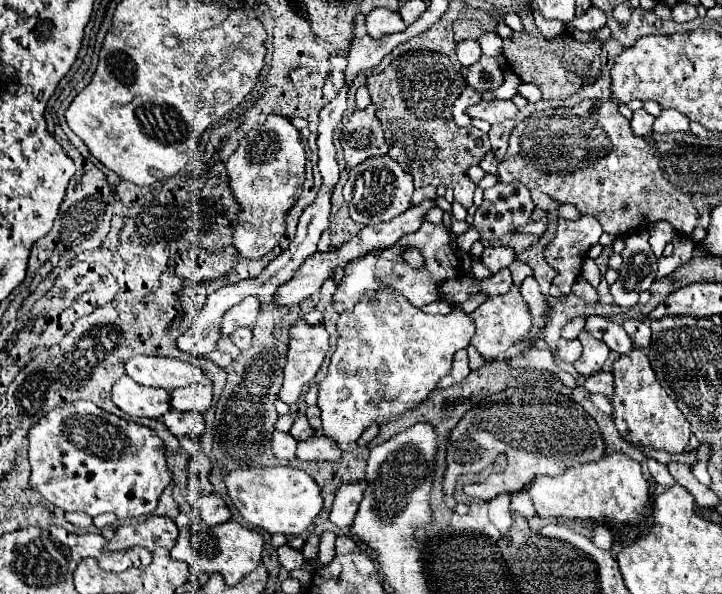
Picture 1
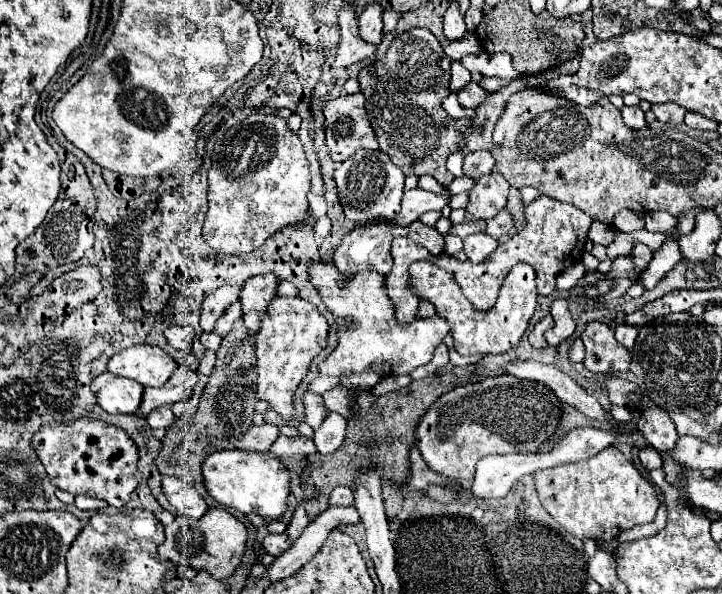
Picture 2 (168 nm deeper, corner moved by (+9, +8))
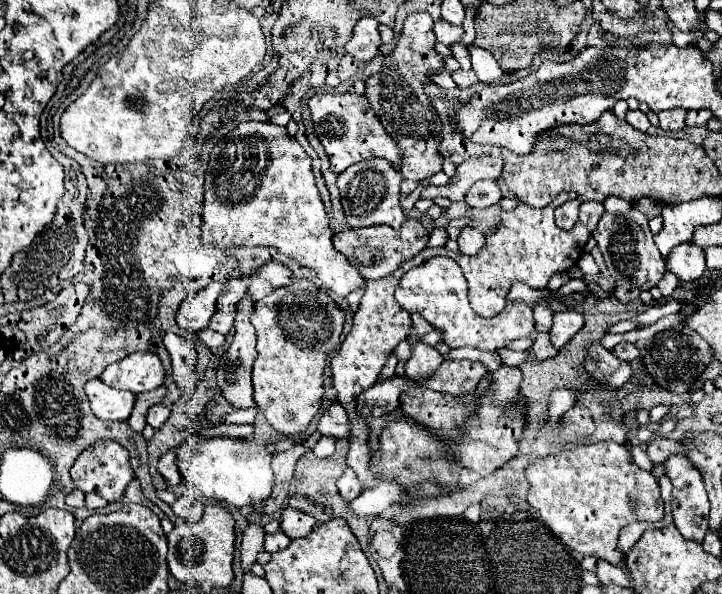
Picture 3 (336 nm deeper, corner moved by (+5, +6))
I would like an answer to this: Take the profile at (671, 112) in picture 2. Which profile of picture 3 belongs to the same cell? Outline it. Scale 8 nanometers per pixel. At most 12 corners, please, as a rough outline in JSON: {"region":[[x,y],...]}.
{"region":[[681,108],[659,112],[659,128],[681,130],[685,114]]}

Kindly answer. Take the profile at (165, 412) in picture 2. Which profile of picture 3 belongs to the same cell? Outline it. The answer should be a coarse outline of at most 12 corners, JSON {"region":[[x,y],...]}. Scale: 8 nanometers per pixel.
{"region":[[155,404],[147,410],[145,422],[161,428],[169,418],[169,408]]}

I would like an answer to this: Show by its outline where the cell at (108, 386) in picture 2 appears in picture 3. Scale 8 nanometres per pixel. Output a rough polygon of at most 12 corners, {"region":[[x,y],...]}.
{"region":[[99,378],[85,394],[99,420],[127,420],[131,392],[109,388]]}

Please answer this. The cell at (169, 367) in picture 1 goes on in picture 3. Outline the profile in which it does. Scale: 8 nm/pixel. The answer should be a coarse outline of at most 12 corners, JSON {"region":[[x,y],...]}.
{"region":[[135,352],[99,380],[133,394],[163,384],[165,368],[151,352]]}

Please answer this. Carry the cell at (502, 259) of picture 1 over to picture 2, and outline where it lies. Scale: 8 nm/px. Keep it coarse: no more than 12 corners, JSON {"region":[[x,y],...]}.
{"region":[[485,232],[463,240],[465,254],[479,264],[499,246]]}

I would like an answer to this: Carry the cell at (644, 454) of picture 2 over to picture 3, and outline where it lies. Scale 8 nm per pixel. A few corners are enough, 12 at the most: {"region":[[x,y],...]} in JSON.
{"region":[[657,436],[647,446],[653,462],[671,454],[687,454],[673,438]]}

